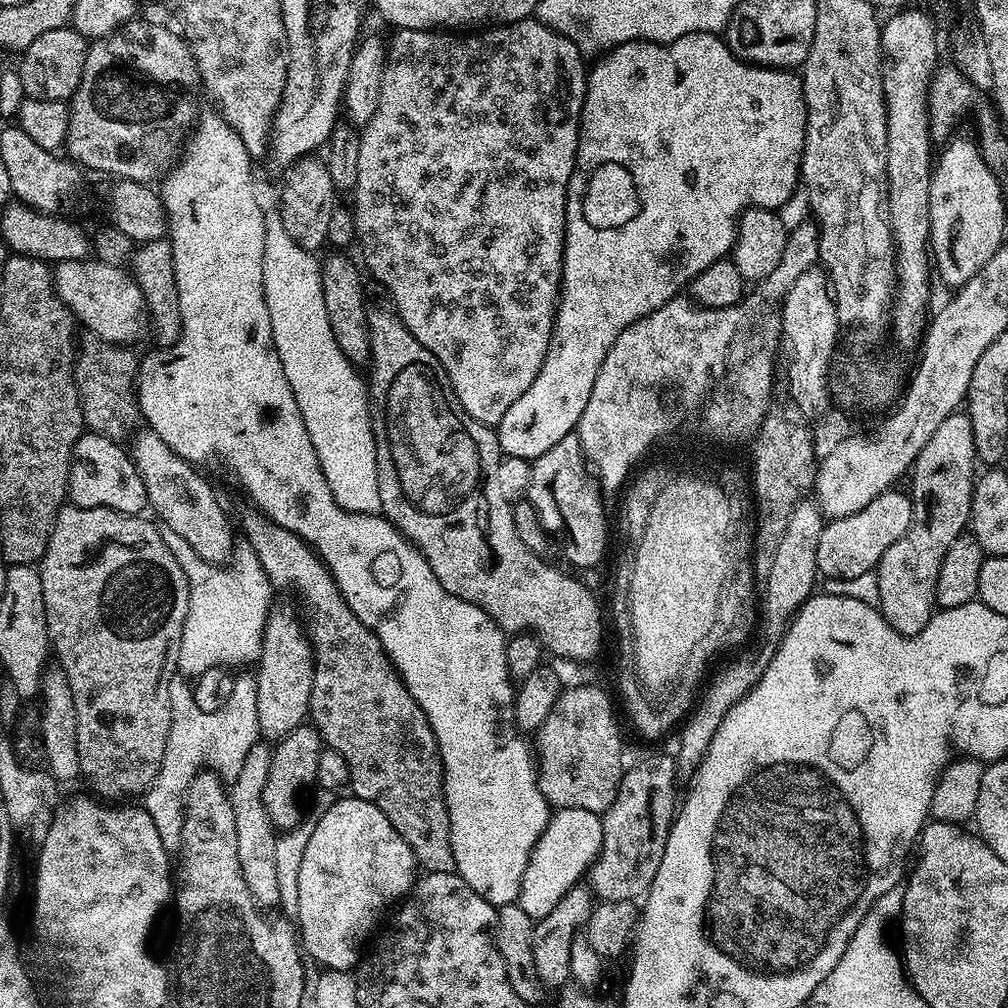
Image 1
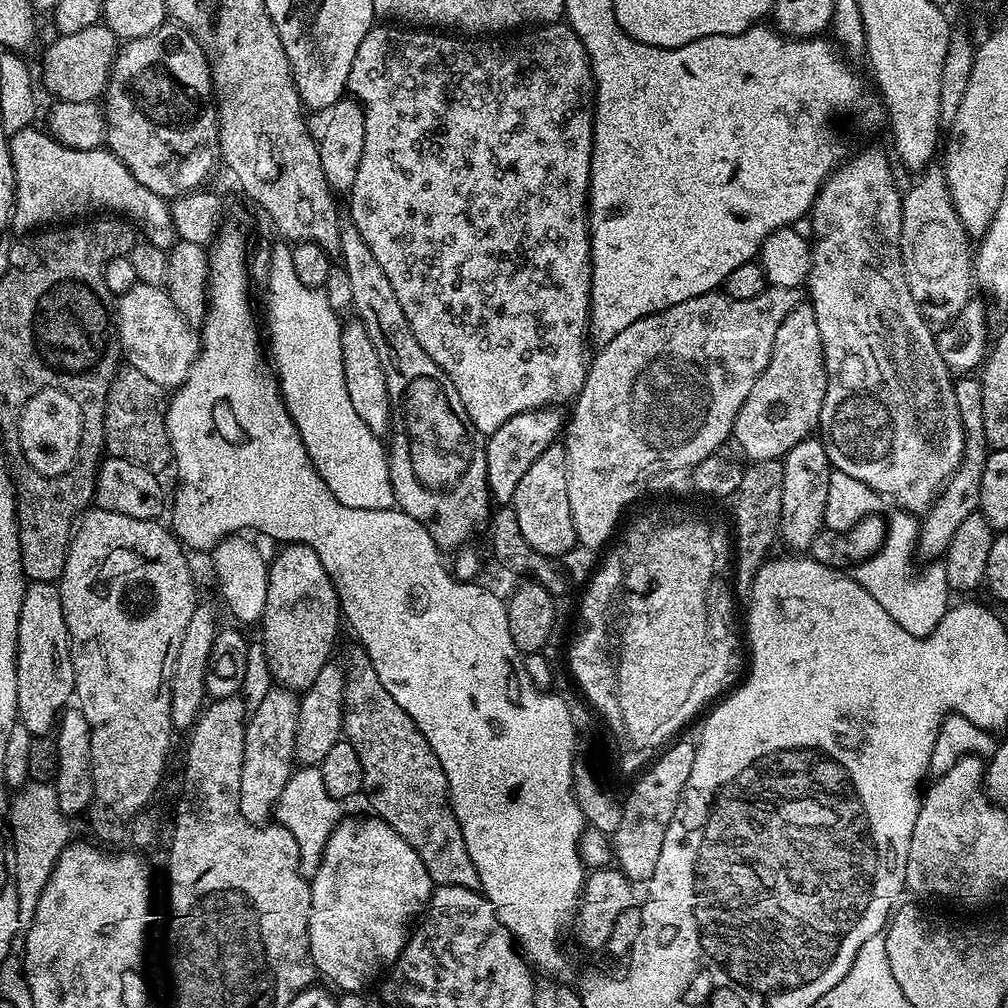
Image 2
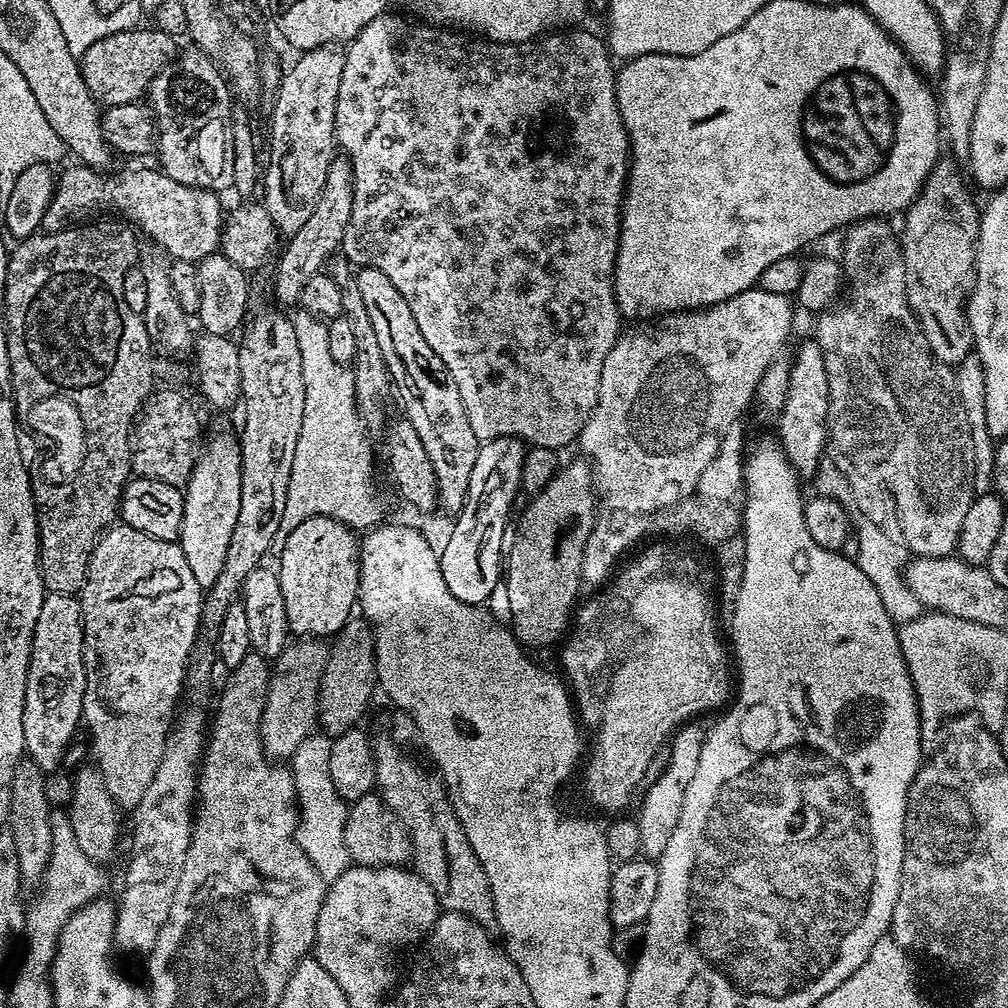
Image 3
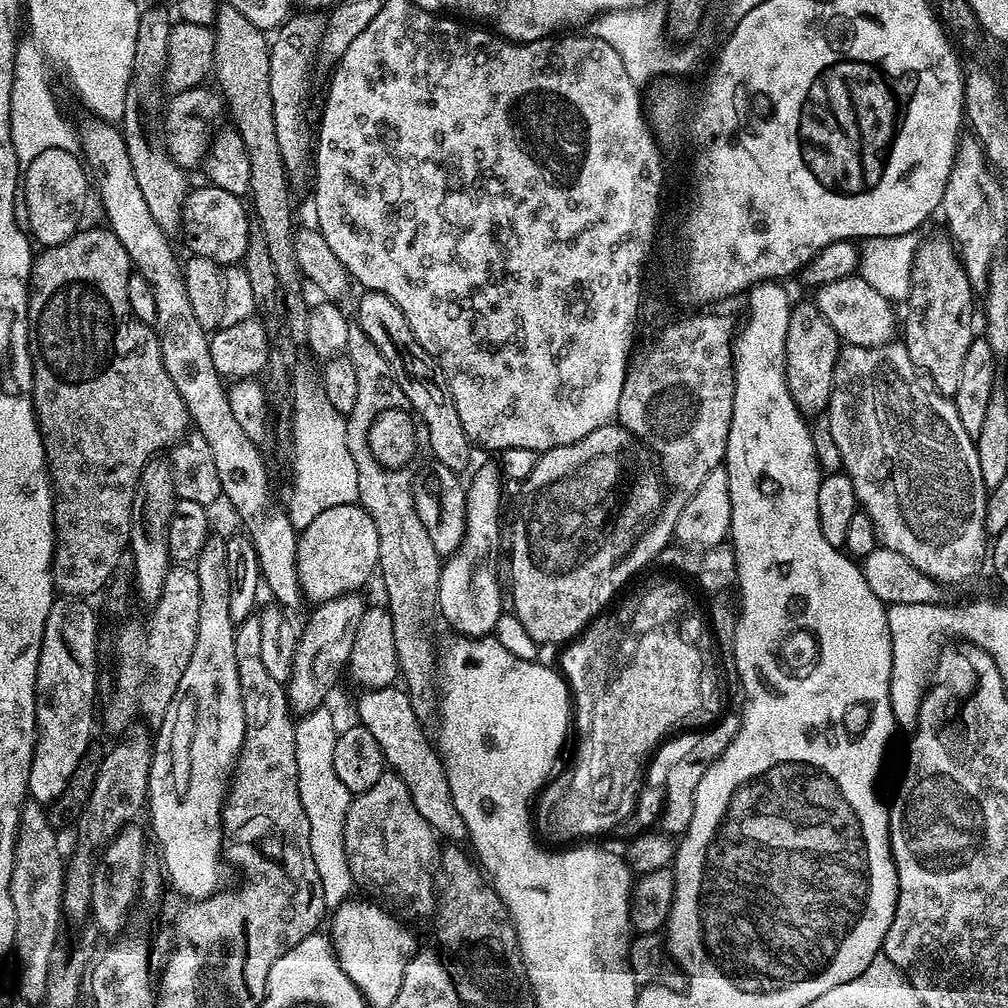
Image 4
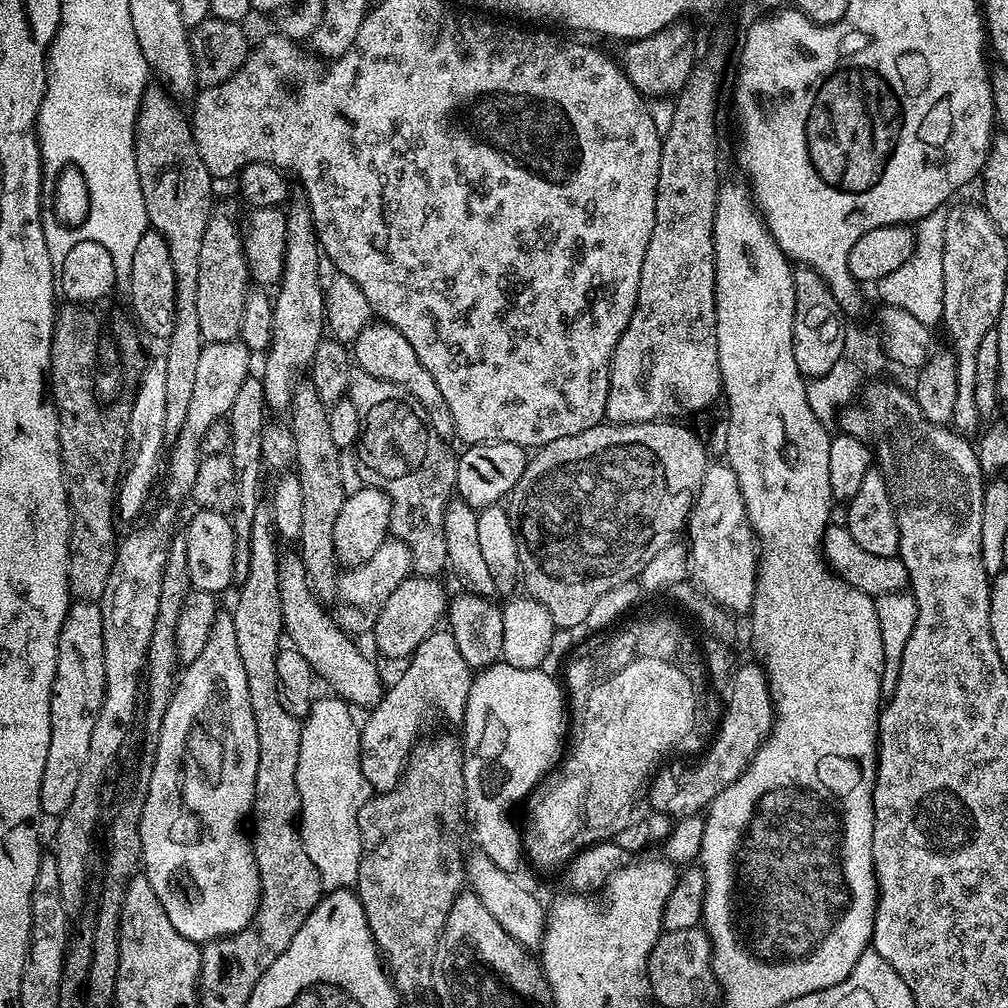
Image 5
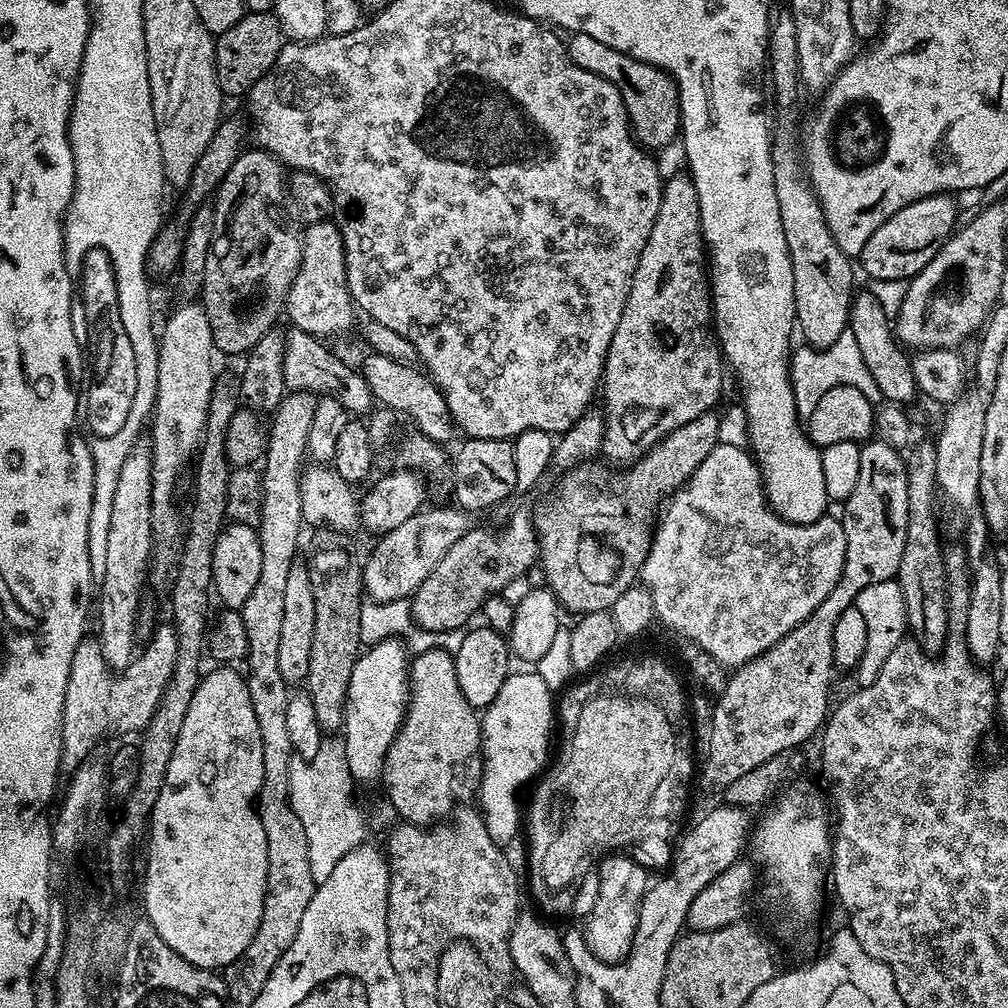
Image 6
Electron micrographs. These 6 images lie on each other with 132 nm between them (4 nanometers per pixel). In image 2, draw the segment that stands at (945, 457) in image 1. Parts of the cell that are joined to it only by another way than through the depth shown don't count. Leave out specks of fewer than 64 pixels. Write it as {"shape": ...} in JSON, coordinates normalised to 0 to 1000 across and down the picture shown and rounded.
{"shape":[[[960,371],[949,376],[947,382],[946,395],[950,399],[950,411],[956,428],[956,453],[947,470],[937,479],[937,485],[930,492],[929,499],[916,509],[911,548],[913,552],[921,552],[919,554],[936,553],[946,534],[946,526],[950,526],[952,519],[971,505],[971,482],[975,460],[982,447],[978,438],[978,427],[974,427],[974,383],[971,376],[967,372]]]}

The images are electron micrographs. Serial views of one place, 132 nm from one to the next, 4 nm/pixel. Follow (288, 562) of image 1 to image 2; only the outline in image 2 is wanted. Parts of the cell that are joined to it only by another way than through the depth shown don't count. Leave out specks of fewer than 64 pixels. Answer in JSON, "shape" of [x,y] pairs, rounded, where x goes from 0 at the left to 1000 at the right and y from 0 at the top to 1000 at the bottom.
{"shape":[[[350,643],[343,658],[339,730],[351,740],[355,756],[359,756],[360,785],[365,786],[368,805],[411,839],[411,847],[419,851],[430,878],[475,882],[474,863],[466,855],[466,843],[462,843],[454,812],[444,793],[444,773],[435,748],[431,748],[407,708],[375,677],[375,669],[360,643]]]}

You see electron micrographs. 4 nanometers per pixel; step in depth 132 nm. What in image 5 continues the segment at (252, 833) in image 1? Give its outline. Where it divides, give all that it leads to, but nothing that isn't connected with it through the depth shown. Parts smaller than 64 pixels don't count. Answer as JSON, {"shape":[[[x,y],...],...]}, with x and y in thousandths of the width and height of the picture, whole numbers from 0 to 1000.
{"shape":[[[395,535],[381,536],[379,542],[375,542],[375,546],[371,546],[370,552],[363,554],[363,558],[350,560],[344,565],[338,566],[331,599],[333,618],[346,629],[368,628],[379,601],[383,601],[383,593],[387,593],[387,589],[391,589],[391,585],[395,585],[397,578],[404,575],[408,567],[408,546]]]}

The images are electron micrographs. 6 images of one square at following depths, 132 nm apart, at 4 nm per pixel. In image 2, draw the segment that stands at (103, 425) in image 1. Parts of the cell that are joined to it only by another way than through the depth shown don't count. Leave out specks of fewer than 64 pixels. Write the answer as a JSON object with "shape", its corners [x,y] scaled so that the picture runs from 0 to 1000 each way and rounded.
{"shape":[[[123,363],[116,368],[113,379],[107,388],[107,398],[103,408],[103,436],[105,438],[105,448],[107,452],[116,452],[125,458],[133,458],[133,462],[141,462],[145,466],[159,470],[162,464],[172,459],[171,443],[167,438],[167,428],[165,427],[165,407],[167,397],[165,387],[157,383],[157,379],[149,379],[141,367],[130,363]]]}

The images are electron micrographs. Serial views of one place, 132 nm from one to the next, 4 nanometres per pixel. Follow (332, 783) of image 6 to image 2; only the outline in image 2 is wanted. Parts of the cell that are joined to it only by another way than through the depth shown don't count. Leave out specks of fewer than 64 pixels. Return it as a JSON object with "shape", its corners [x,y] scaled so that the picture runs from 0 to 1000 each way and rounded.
{"shape":[[[301,759],[293,763],[277,789],[272,812],[282,822],[288,823],[288,827],[291,827],[296,835],[298,865],[304,871],[314,865],[322,837],[339,812],[337,802],[338,795],[328,792],[324,787],[317,763],[313,759]]]}

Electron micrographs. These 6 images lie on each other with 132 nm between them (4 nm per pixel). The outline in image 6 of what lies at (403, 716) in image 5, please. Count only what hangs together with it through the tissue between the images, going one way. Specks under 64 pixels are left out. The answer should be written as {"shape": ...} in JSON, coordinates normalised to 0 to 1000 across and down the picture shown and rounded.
{"shape":[[[425,644],[422,648],[410,650],[405,668],[407,689],[405,704],[400,716],[397,717],[391,736],[385,741],[381,753],[379,779],[385,785],[385,794],[396,813],[418,819],[439,814],[447,811],[453,800],[473,789],[476,784],[476,774],[480,771],[480,728],[478,725],[478,710],[473,703],[466,700],[462,688],[454,679],[452,652],[442,644]]]}

